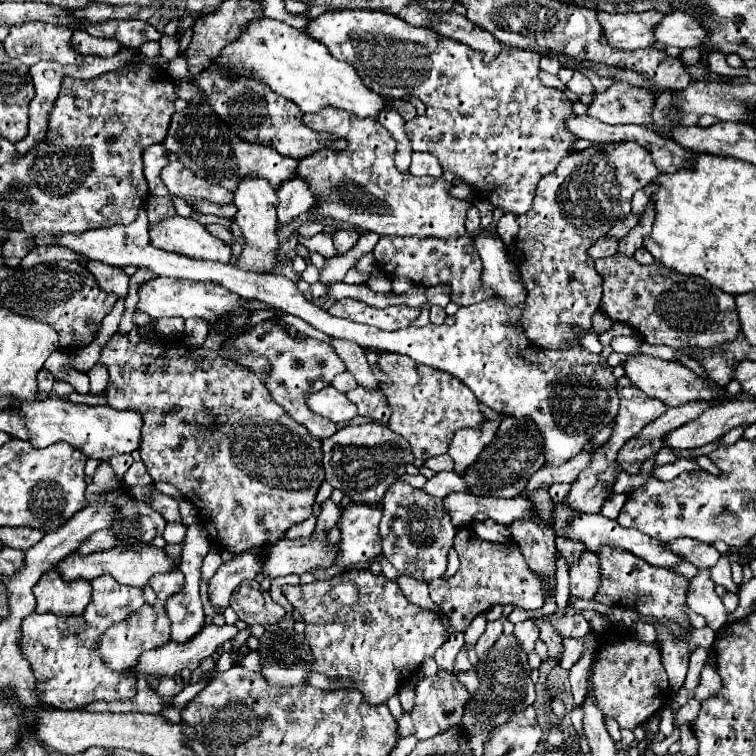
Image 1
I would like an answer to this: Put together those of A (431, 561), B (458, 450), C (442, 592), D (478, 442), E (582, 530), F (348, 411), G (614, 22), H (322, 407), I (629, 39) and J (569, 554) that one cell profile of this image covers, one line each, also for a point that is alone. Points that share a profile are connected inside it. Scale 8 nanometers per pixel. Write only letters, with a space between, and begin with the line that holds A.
A
B D
C
E
F H
G I
J

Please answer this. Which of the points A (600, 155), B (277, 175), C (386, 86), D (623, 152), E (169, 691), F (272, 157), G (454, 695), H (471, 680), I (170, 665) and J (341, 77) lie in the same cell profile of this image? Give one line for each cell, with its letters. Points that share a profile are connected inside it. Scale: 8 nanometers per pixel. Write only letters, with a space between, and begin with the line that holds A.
A D
B F
C
E
G
H
I
J

